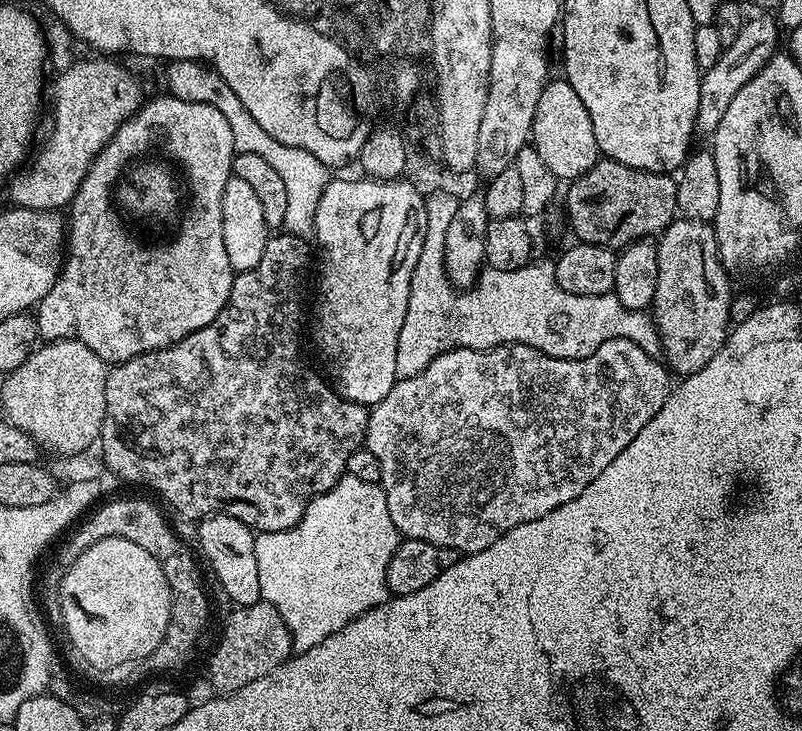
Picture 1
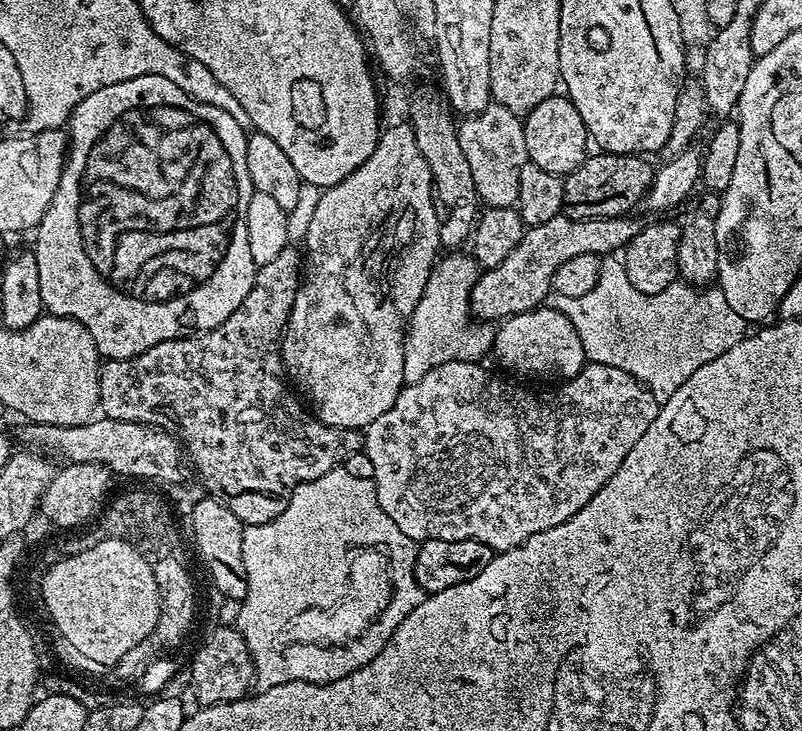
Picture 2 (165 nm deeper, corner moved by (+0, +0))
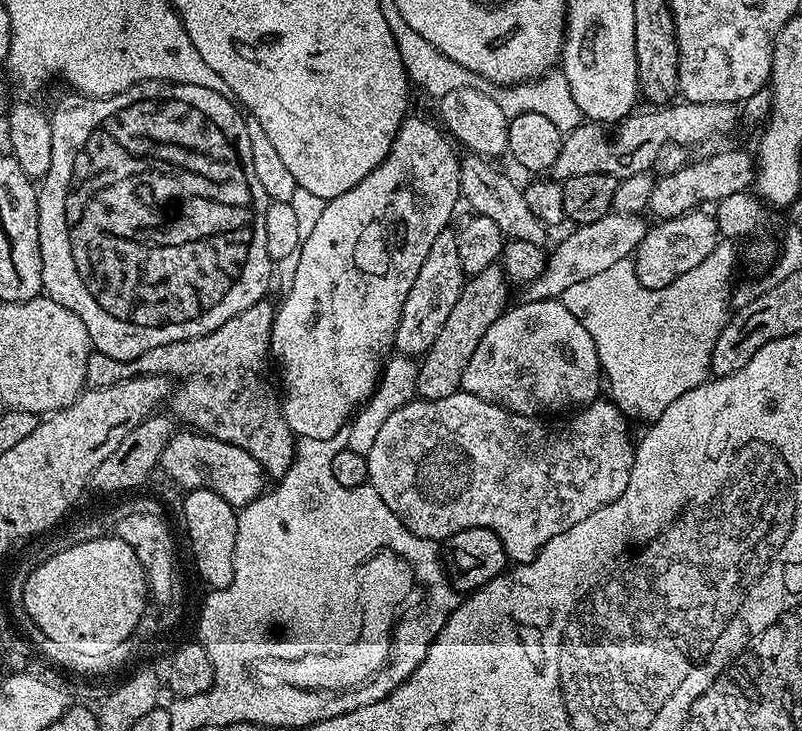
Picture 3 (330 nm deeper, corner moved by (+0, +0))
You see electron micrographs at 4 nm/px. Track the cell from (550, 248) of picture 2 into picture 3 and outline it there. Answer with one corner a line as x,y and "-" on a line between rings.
496,264
465,281
461,294
444,322
442,330
421,357
416,371
416,393
421,399
446,398
461,389
462,372
466,370
475,347
482,340
482,335
486,334
486,330
509,305
508,288
510,289
509,281
503,269

